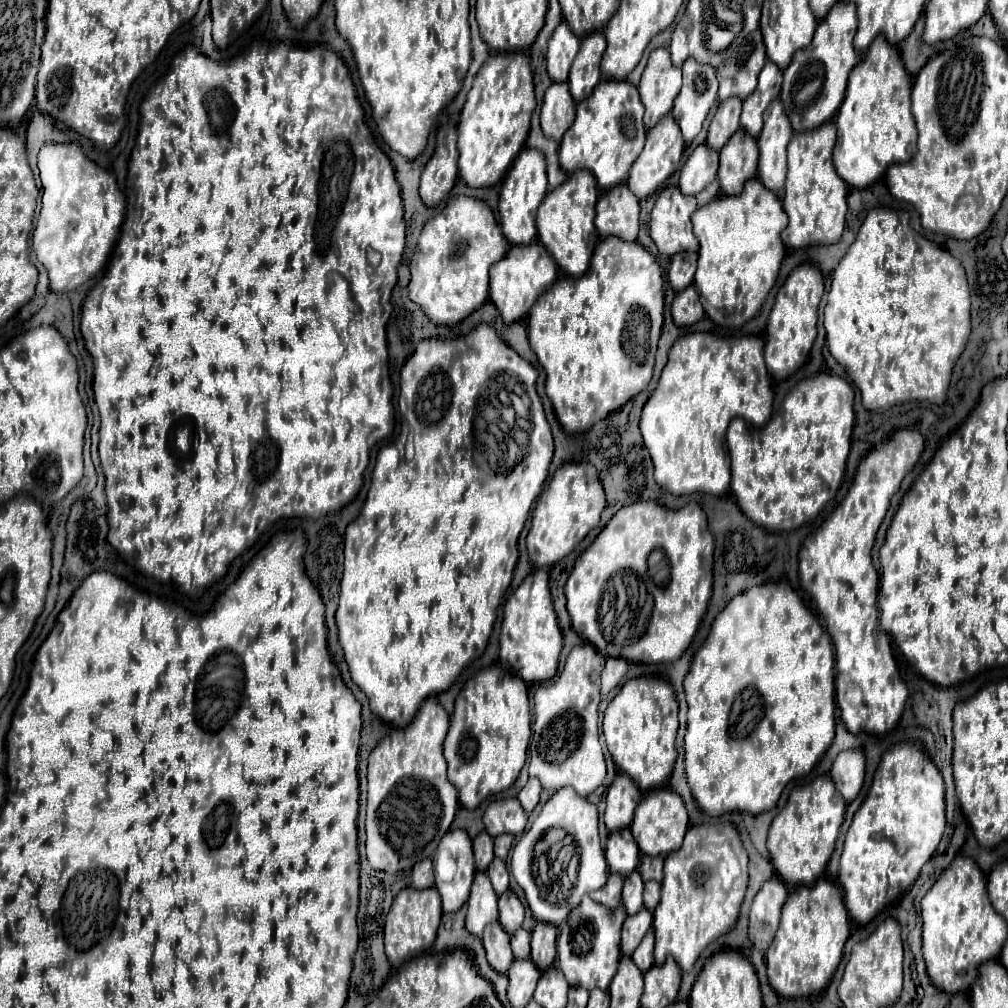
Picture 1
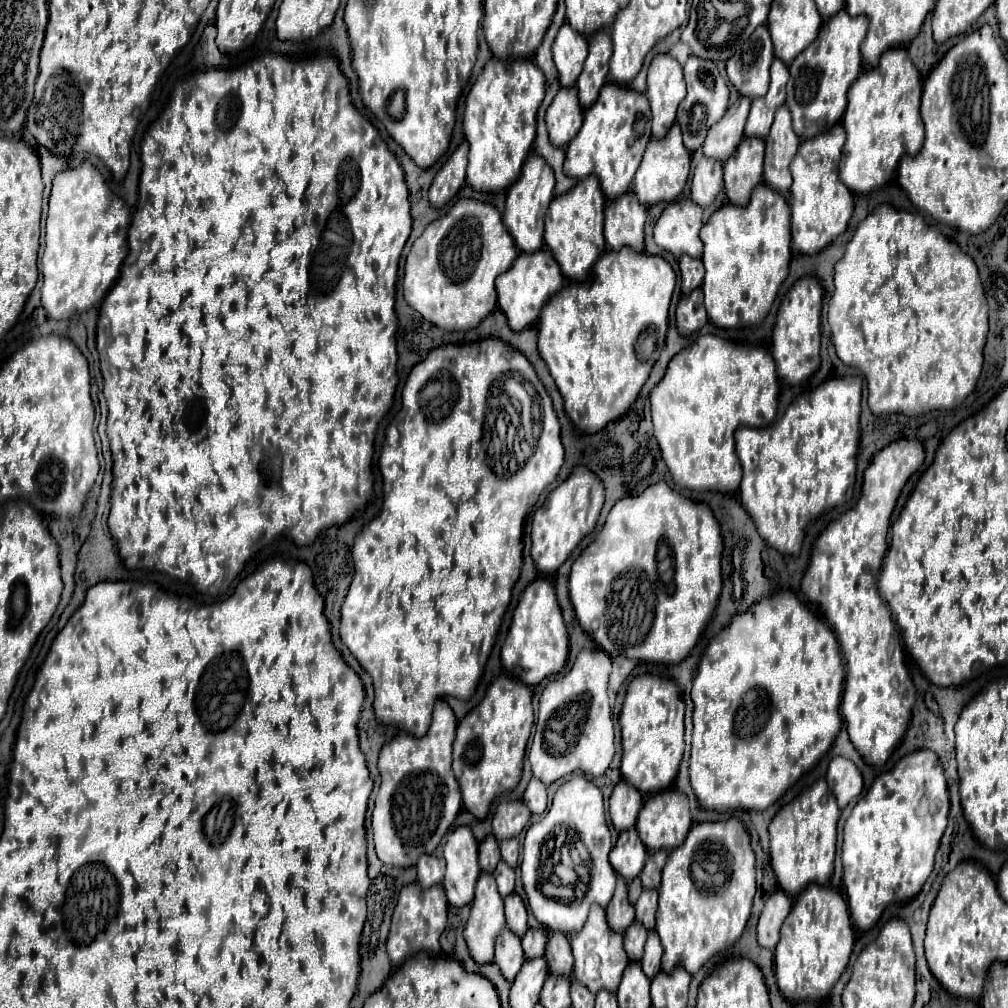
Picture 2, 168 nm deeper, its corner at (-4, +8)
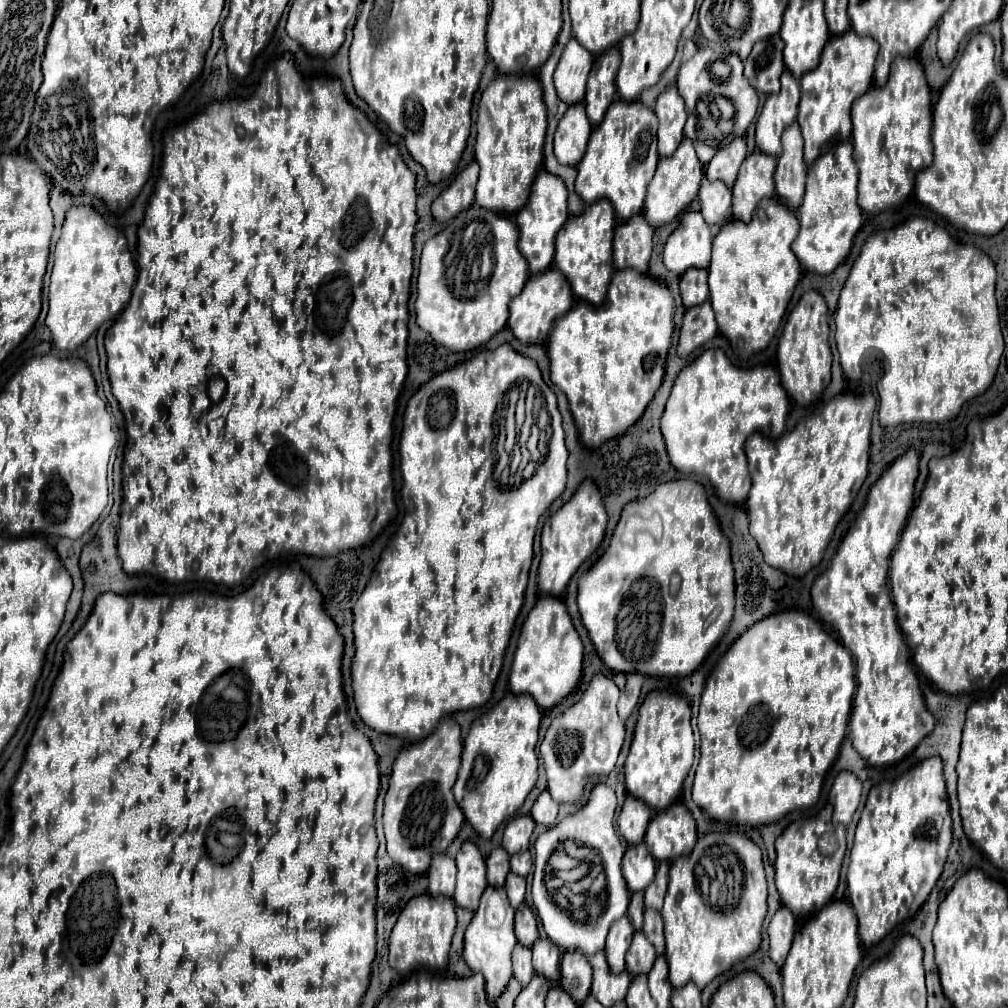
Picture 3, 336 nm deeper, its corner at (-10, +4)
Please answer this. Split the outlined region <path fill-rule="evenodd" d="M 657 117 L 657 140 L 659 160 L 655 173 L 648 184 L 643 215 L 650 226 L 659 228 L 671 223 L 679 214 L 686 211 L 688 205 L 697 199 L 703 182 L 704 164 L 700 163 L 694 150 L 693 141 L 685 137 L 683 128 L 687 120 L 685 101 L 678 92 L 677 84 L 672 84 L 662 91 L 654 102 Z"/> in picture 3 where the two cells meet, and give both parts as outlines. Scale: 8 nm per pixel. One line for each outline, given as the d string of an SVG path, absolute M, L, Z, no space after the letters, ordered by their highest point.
M677 84L666 87L658 95L653 110L658 121L659 158L672 156L685 137L683 128L687 120L685 101L678 92Z
M683 137L680 146L672 156L659 158L655 173L648 184L643 215L650 226L659 228L671 223L688 205L697 199L703 182L704 164L700 163L694 150L693 141Z

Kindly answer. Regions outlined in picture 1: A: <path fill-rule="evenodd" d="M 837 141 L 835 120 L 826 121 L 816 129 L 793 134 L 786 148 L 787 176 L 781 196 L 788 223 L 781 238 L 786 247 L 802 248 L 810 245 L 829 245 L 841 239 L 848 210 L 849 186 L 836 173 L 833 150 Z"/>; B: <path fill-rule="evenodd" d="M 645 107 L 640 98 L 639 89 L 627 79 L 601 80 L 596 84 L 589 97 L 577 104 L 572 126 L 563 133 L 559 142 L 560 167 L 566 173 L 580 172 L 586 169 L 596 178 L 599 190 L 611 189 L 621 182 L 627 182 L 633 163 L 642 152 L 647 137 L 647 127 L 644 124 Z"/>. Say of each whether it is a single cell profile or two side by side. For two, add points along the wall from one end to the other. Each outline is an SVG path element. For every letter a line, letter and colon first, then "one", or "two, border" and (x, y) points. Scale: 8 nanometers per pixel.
A: one
B: one

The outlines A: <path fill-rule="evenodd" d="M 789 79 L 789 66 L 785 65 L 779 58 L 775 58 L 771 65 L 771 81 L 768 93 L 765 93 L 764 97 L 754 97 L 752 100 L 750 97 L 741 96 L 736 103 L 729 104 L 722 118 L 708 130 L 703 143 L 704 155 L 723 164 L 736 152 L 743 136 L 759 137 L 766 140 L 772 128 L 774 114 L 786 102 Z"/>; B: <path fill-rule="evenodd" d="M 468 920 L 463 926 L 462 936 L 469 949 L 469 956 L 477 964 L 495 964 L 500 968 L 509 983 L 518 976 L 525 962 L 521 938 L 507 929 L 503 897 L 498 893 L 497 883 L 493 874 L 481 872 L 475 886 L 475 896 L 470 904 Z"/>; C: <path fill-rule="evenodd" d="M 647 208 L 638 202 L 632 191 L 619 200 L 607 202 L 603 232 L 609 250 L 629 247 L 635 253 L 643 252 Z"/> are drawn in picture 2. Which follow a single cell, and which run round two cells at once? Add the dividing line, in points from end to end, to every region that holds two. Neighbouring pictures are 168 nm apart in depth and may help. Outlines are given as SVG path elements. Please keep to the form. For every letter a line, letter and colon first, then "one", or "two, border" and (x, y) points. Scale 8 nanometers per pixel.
A: two, border (751, 100), (744, 123), (744, 135)
B: two, border (506, 928), (499, 933), (495, 942), (493, 963)
C: one

